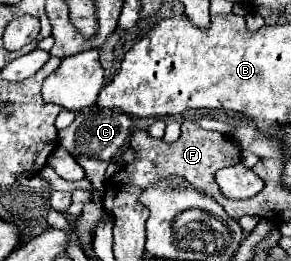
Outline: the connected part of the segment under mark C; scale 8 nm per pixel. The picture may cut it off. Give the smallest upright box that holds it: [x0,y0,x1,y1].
[58,108,132,188]

